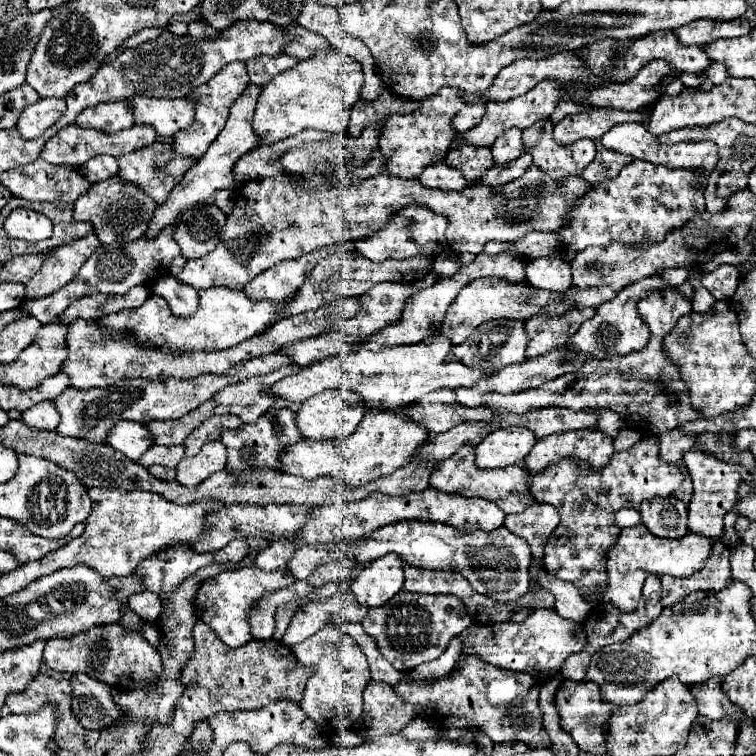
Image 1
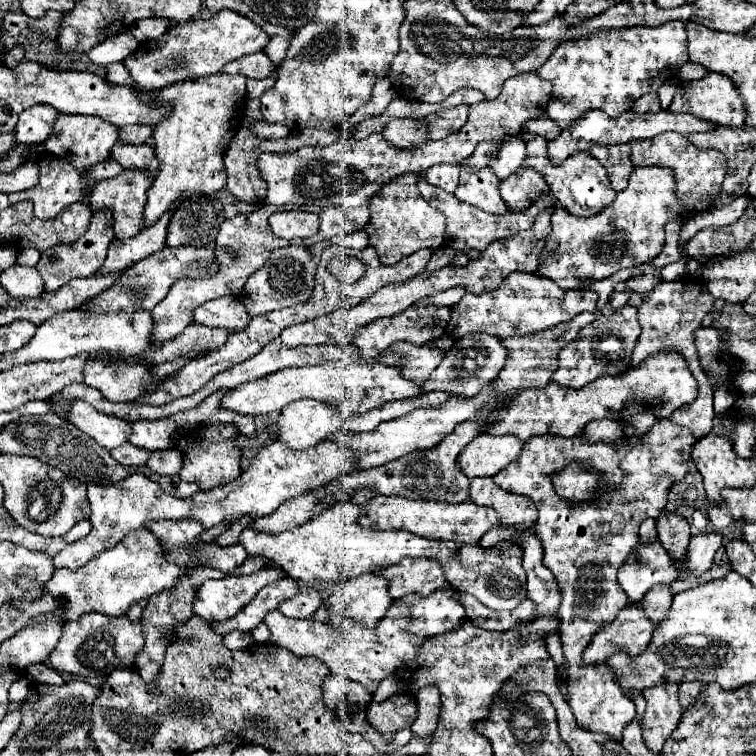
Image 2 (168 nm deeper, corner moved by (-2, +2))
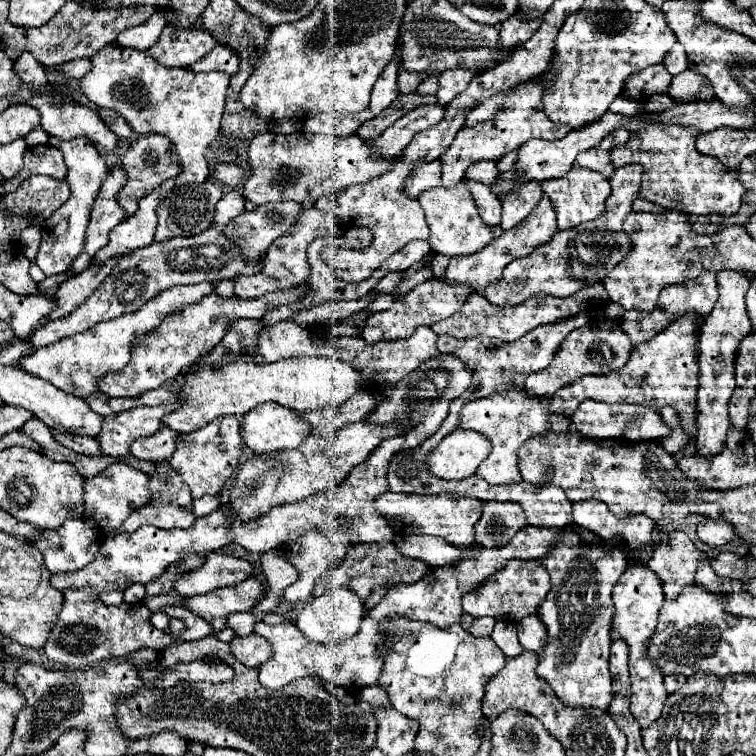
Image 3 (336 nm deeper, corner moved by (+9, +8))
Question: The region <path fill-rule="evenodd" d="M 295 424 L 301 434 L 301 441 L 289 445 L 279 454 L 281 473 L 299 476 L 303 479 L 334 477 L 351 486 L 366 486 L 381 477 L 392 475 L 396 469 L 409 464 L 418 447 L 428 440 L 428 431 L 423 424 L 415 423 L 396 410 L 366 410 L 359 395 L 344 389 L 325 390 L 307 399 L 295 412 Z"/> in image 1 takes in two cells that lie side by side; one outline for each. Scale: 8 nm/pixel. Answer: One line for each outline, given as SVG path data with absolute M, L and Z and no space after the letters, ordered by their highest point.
M344 389L325 390L307 399L295 412L295 424L301 438L311 441L325 441L349 437L357 429L359 422L366 415L366 407L359 395Z
M368 410L349 437L325 441L302 438L296 444L285 447L279 454L278 470L308 480L328 476L342 479L351 486L366 486L409 464L414 452L428 440L428 436L423 424L415 423L399 411Z

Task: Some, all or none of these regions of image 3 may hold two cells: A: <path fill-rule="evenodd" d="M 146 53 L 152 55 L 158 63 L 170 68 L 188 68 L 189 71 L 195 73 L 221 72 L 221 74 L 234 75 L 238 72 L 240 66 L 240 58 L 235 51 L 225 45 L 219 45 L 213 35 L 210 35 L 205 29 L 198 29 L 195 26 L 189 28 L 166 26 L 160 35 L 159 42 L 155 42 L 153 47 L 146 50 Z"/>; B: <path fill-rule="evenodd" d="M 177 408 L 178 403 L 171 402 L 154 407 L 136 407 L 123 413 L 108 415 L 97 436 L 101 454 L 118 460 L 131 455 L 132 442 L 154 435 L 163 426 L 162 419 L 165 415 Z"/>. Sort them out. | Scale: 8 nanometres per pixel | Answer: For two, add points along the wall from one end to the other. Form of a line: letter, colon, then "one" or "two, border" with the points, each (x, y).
A: two, border (218, 45), (216, 44), (186, 67)
B: one

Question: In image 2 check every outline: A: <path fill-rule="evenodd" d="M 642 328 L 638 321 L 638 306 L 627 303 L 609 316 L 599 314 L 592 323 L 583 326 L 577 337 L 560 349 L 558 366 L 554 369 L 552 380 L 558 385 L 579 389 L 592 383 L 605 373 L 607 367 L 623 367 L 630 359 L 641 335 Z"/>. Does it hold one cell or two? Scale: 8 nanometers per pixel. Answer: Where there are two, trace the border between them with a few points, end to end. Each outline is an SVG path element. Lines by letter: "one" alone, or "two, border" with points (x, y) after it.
A: one

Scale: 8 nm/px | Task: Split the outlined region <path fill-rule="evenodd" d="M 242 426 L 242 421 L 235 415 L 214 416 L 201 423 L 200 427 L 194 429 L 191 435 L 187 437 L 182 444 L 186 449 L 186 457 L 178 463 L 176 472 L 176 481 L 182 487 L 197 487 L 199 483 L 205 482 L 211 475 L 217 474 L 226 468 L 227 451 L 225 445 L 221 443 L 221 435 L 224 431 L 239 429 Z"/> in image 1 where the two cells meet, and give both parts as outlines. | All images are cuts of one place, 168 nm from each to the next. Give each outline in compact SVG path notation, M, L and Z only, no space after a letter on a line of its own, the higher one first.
M235 415L214 416L201 423L194 429L182 444L186 449L186 456L194 457L199 454L201 448L207 443L220 441L224 431L239 429L242 421Z
M221 441L207 443L194 457L183 457L178 463L176 481L182 487L197 487L211 475L226 468L227 451Z

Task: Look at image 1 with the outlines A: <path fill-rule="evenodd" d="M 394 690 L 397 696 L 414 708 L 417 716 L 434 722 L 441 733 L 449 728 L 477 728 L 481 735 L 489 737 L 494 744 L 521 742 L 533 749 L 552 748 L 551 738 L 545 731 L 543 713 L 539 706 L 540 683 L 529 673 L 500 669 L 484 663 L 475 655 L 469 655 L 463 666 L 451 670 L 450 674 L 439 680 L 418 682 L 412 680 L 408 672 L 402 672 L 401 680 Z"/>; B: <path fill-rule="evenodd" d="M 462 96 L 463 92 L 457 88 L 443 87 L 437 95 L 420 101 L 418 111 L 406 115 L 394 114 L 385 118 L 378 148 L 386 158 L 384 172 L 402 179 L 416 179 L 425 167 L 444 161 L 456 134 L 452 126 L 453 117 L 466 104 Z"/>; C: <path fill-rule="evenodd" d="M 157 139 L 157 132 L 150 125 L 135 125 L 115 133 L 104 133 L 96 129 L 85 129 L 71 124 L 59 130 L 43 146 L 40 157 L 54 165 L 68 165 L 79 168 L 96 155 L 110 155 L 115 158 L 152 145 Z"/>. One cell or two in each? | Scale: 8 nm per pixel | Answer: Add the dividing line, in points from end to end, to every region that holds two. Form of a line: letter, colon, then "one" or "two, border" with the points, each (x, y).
A: one
B: one
C: one

